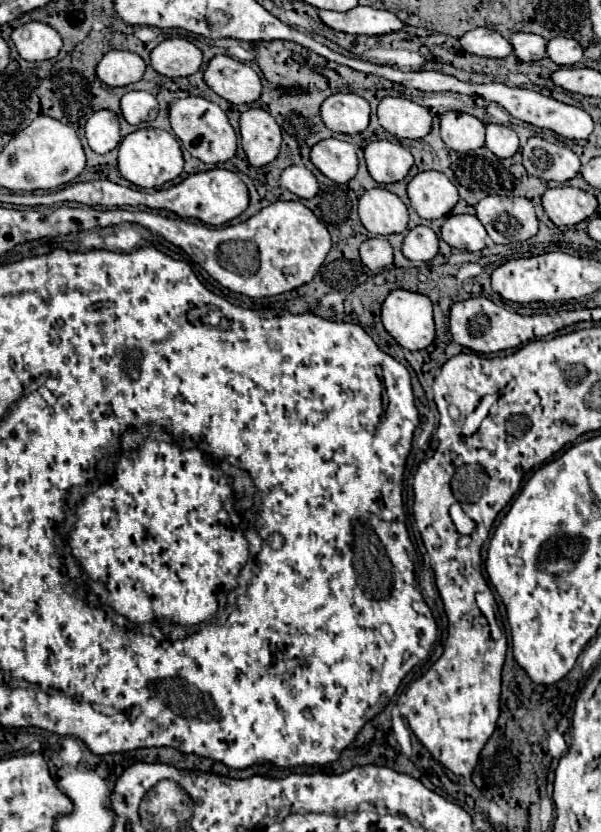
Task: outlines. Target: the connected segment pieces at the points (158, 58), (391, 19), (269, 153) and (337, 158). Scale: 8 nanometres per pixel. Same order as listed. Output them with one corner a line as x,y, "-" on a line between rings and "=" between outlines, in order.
170,38
150,52
150,64
162,76
190,76
200,68
202,52
184,38
=
354,6
348,12
318,10
320,20
340,32
364,34
364,36
382,36
396,30
402,30
406,24
388,10
376,10
370,6
=
250,108
240,114
240,136
244,154
254,168
262,168
278,156
280,126
266,110
=
336,138
314,144
310,150
310,160
326,178
336,184
352,180
358,172
358,158
354,146

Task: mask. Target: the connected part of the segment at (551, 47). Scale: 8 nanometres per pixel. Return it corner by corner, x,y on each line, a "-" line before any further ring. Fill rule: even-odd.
552,38
548,42
548,56
552,58
552,62
560,64
560,66
574,66
582,60
584,52
582,52
582,46
576,42
576,40
570,40
570,38

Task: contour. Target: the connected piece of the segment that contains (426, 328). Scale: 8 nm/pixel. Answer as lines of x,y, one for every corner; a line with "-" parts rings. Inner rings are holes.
392,290
382,302
386,332
406,350
422,350
434,340
432,302
420,292

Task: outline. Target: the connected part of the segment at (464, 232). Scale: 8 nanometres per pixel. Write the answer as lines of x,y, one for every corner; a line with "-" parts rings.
452,214
446,216
442,224
442,240
448,242
452,248
478,252
486,246
488,234
476,216

